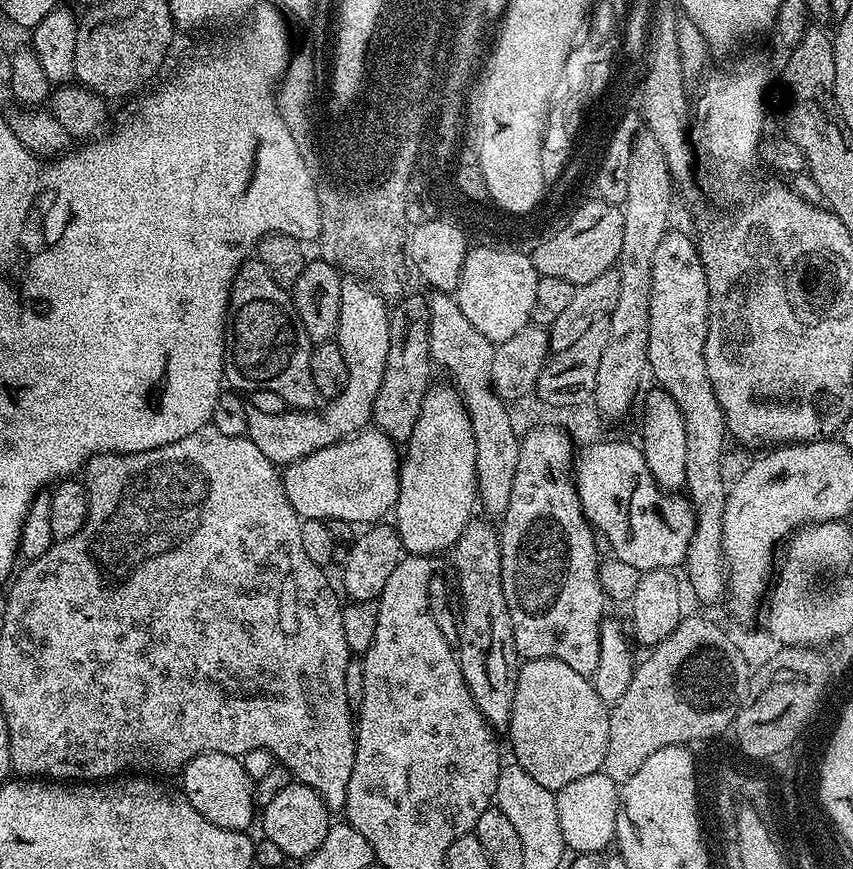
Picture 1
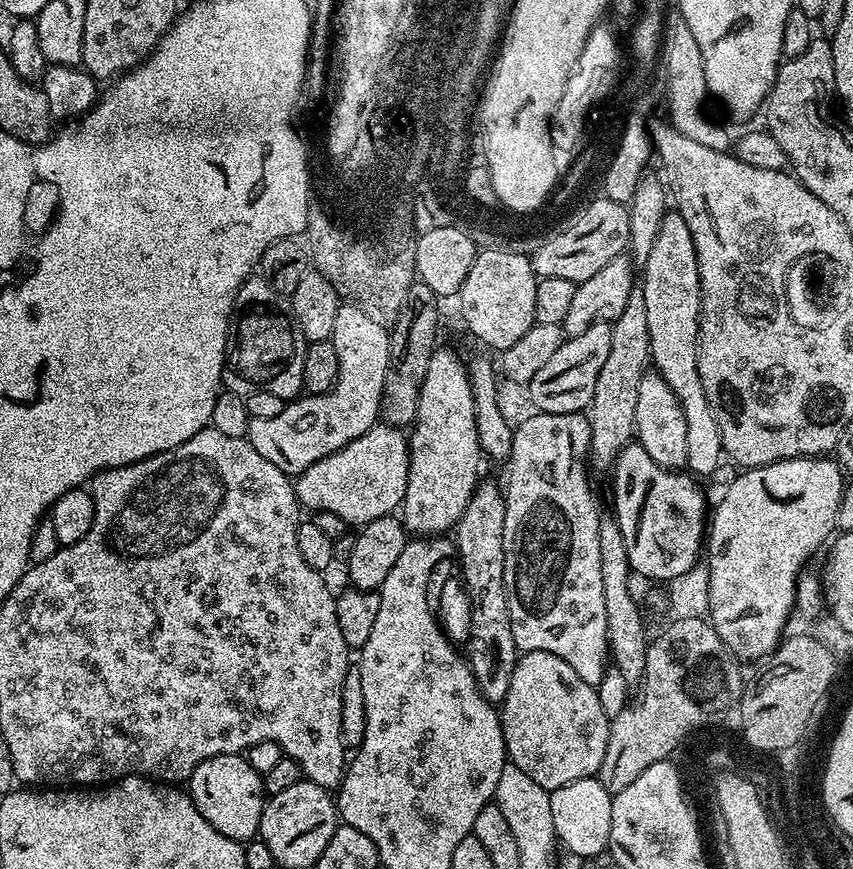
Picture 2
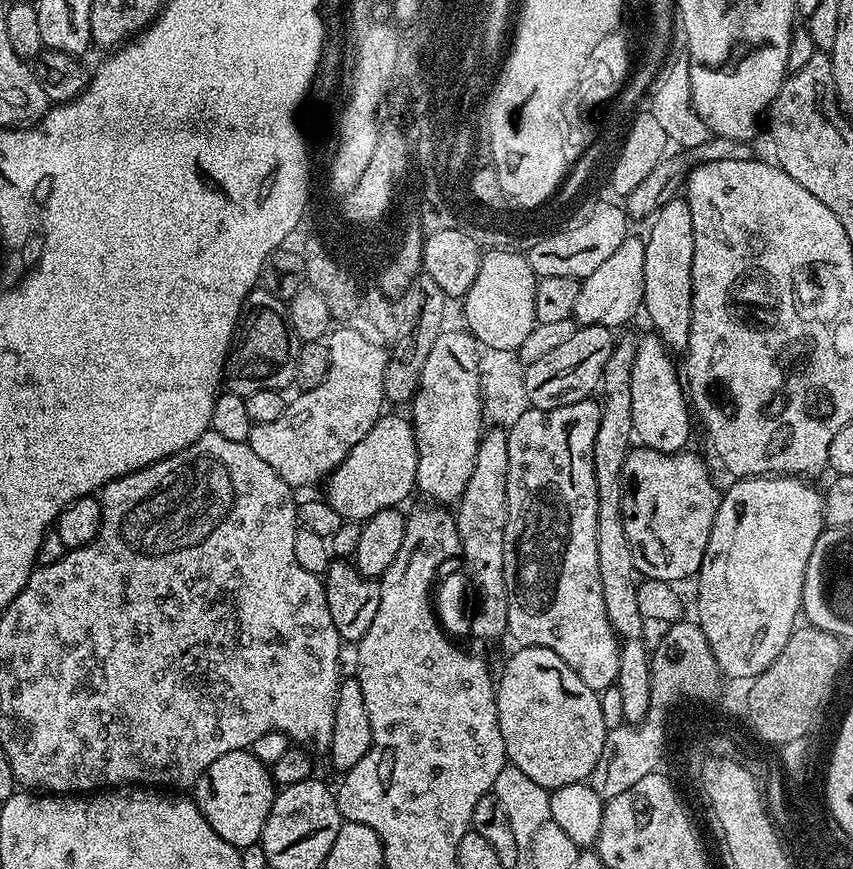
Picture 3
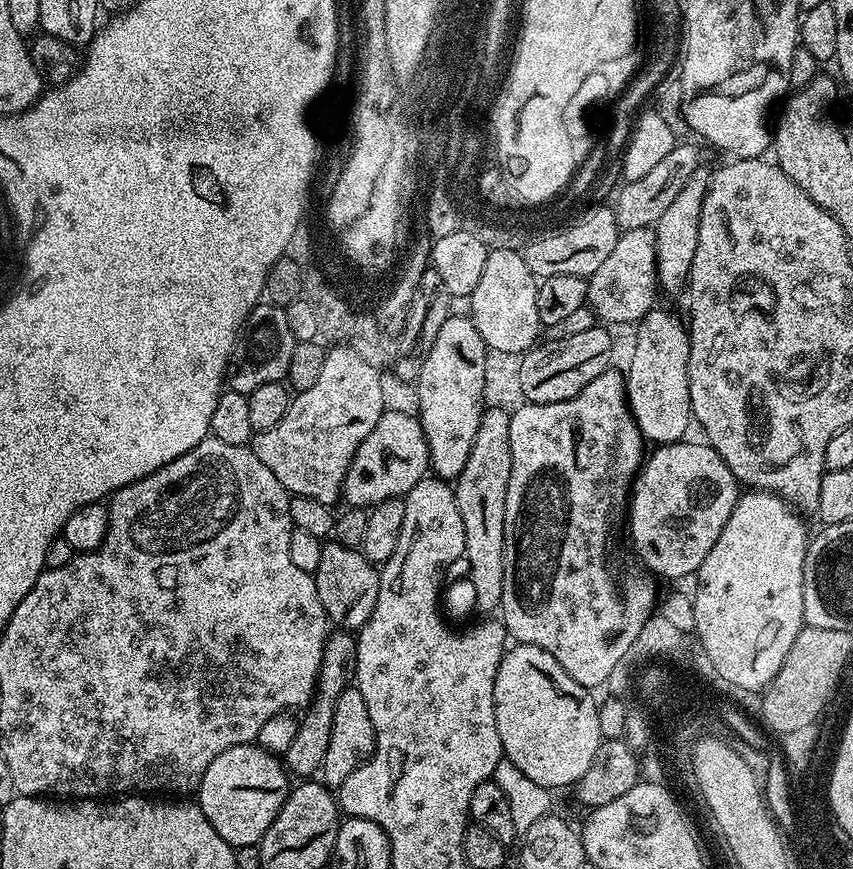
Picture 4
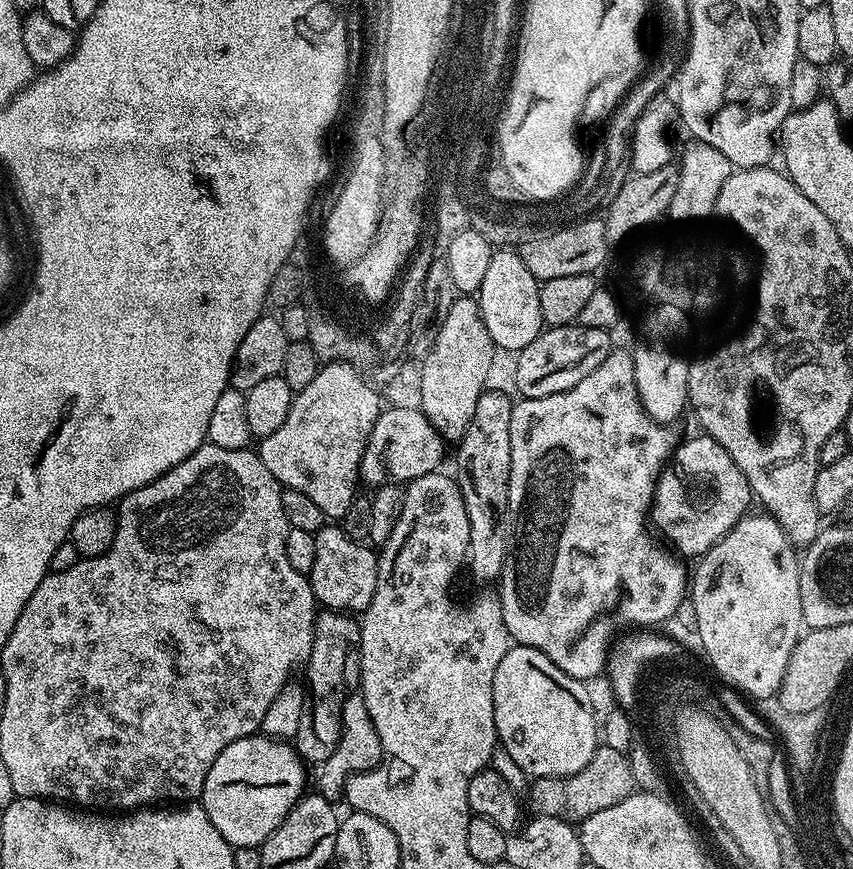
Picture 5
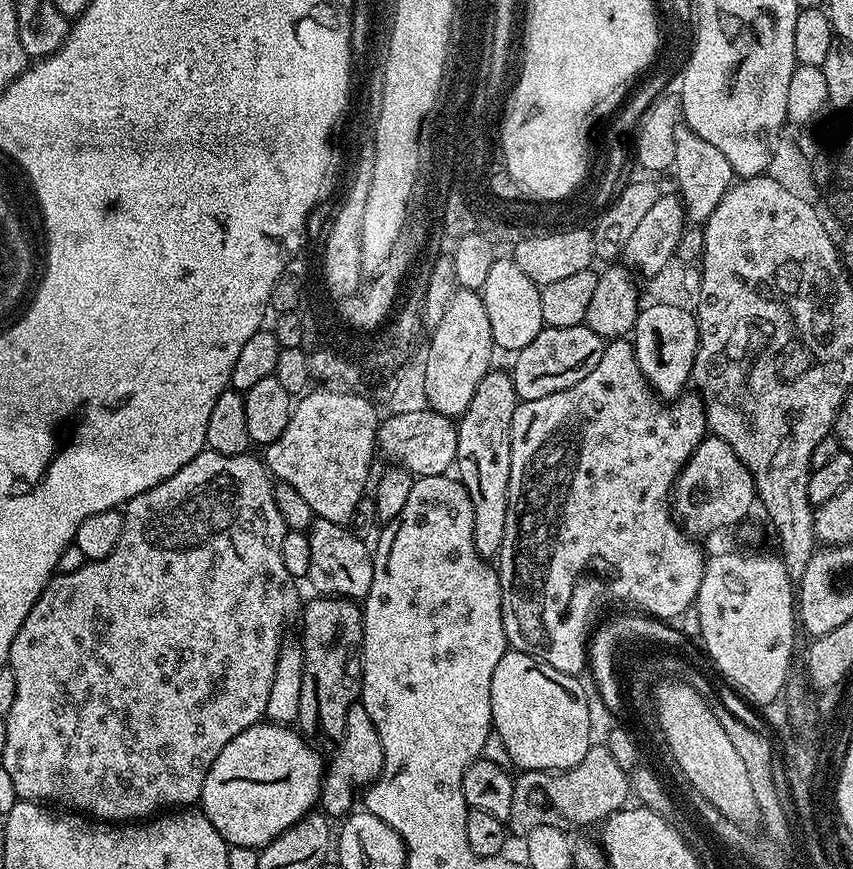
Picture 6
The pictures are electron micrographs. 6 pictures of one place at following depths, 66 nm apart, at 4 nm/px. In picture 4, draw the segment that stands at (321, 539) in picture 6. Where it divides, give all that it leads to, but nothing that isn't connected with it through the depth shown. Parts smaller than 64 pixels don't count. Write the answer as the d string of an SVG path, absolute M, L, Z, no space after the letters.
M324 544L322 559L315 572L318 598L329 621L340 630L359 630L374 614L374 602L378 602L380 573L377 565L365 558L359 547L347 548L344 544Z

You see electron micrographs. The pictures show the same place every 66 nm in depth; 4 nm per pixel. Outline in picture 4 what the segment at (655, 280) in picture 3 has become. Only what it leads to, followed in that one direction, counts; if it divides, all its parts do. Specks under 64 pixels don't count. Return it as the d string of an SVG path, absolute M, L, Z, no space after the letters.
M701 170L695 172L690 178L690 182L686 182L686 186L682 186L682 191L678 193L678 198L674 198L674 202L670 202L668 207L662 214L662 218L658 218L658 222L654 226L654 243L656 246L656 276L659 280L659 287L665 292L676 292L685 287L688 283L688 275L690 274L690 266L694 262L694 250L698 250L698 222L702 218L702 202L704 196L708 192L708 181L710 179L707 171Z

